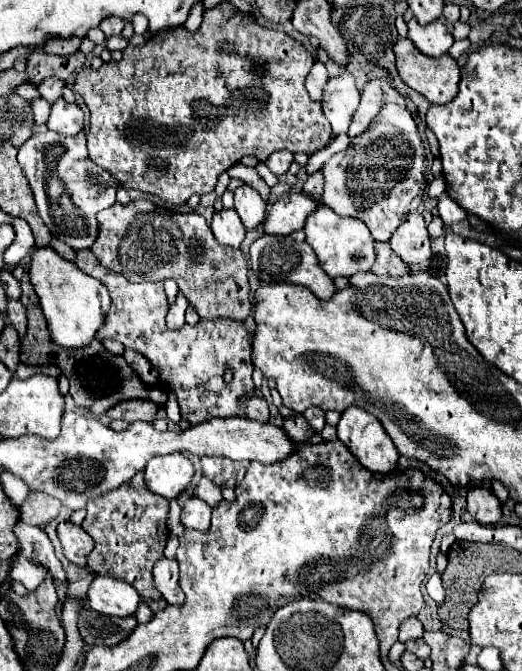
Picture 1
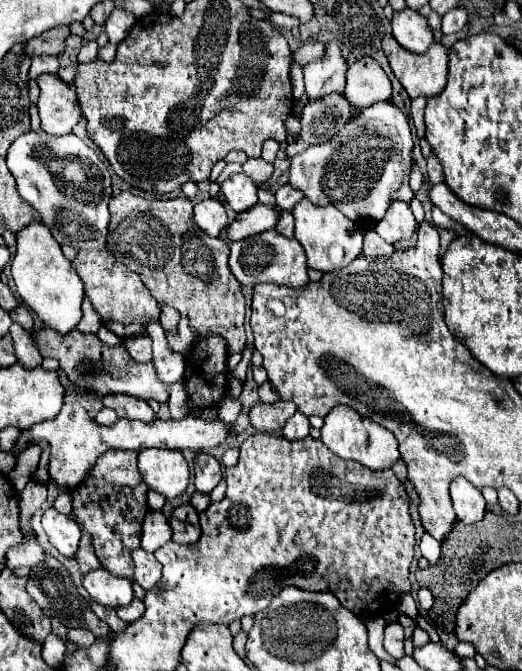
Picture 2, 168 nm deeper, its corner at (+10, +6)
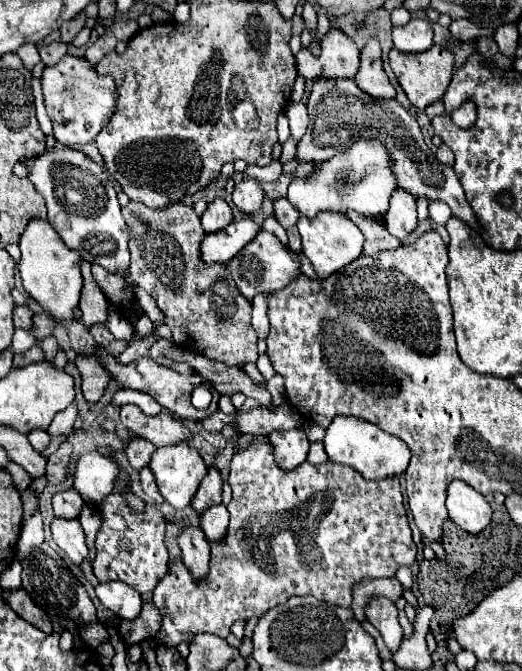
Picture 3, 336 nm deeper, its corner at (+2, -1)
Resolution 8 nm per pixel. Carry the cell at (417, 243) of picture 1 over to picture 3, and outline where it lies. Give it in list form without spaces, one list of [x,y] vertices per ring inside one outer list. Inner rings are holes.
[[[402,188],[396,190],[392,194],[390,208],[384,216],[384,224],[392,236],[396,236],[398,240],[406,240],[406,236],[412,234],[418,226],[414,196],[404,192]]]

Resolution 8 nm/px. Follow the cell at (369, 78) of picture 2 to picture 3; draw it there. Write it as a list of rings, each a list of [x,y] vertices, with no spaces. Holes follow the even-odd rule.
[[[370,40],[360,50],[360,72],[354,80],[358,88],[372,98],[396,98],[396,88],[390,84],[388,74],[382,68],[380,44],[376,40]]]

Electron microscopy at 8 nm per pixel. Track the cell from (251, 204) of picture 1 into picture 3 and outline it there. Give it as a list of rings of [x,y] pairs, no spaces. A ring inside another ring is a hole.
[[[246,178],[240,184],[236,184],[236,188],[232,192],[232,202],[244,214],[258,212],[262,206],[262,198],[264,198],[262,186],[260,186],[260,182],[256,182],[252,178]]]

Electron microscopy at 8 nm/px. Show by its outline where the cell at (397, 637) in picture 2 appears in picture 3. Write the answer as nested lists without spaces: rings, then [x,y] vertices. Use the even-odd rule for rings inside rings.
[[[378,598],[370,602],[370,606],[366,608],[366,616],[368,616],[368,622],[374,624],[378,632],[382,634],[388,650],[396,652],[404,640],[404,632],[398,622],[396,606],[386,598]]]

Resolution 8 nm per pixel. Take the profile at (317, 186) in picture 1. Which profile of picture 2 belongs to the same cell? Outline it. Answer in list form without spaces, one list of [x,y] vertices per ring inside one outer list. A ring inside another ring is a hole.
[[[282,185],[282,187],[274,193],[274,197],[276,197],[276,205],[278,205],[280,209],[284,209],[284,211],[292,211],[294,205],[296,205],[300,199],[304,199],[304,195],[302,195],[298,189],[290,187],[290,185]]]

